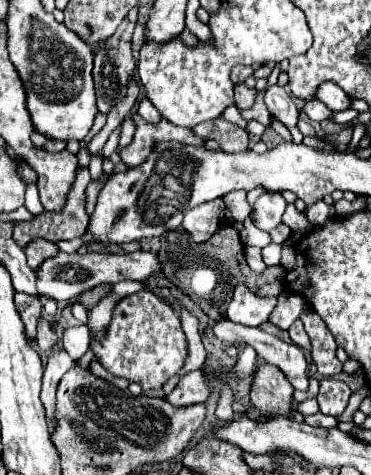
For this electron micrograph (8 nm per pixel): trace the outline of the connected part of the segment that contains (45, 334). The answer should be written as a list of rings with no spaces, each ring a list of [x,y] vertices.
[[[41,317],[38,319],[36,338],[37,344],[42,350],[50,350],[54,346],[54,342],[58,340],[51,325]]]

